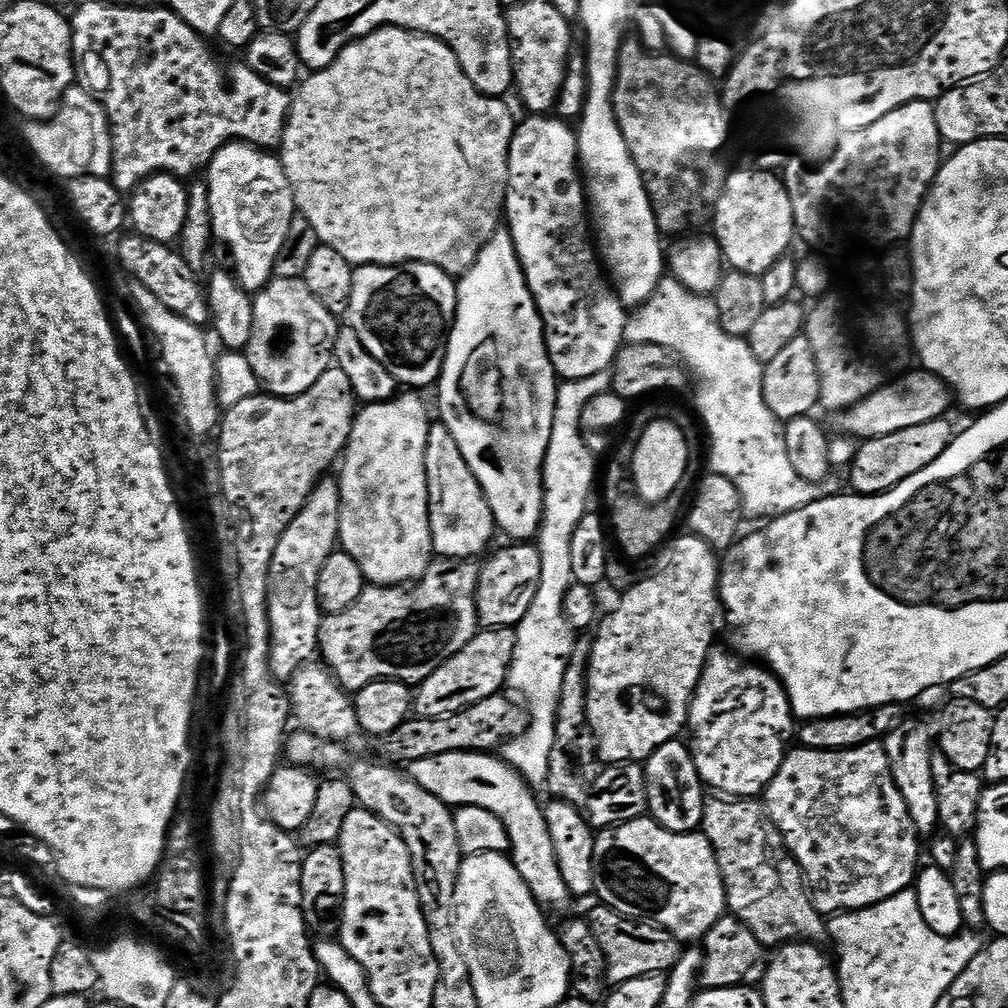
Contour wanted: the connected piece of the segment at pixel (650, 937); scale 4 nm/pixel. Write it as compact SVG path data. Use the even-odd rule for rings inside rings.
M596 906L586 916L588 925L592 927L594 938L598 938L598 946L602 946L604 955L604 975L609 985L630 982L630 978L642 978L650 974L669 973L678 962L682 951L681 941L673 932L659 928L657 924L646 920L631 920L607 906Z

